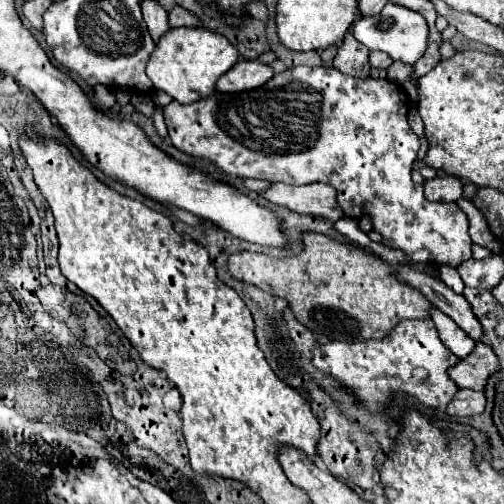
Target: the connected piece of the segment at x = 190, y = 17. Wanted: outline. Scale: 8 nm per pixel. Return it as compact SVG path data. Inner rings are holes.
M175 5L173 11L169 13L169 25L171 27L201 27L201 19L193 15L191 11Z

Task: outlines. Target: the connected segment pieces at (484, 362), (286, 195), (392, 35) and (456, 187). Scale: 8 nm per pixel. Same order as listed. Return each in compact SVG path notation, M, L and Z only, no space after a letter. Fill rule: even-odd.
M475 341L475 349L469 357L459 361L457 365L449 367L449 377L459 389L473 389L483 391L487 377L497 371L499 361L489 345Z
M273 183L269 189L261 191L261 195L275 205L287 207L295 213L305 215L317 215L323 219L329 219L329 223L335 223L341 219L341 209L335 207L335 191L333 187L325 183L311 183L311 185L285 185L285 183Z
M387 3L379 15L361 17L357 23L353 23L353 35L359 43L371 51L385 51L395 61L403 61L407 65L413 65L425 53L427 33L427 23L419 13L395 3Z
M435 177L431 181L425 181L425 197L433 201L453 203L461 199L461 195L463 195L463 183L457 177Z

